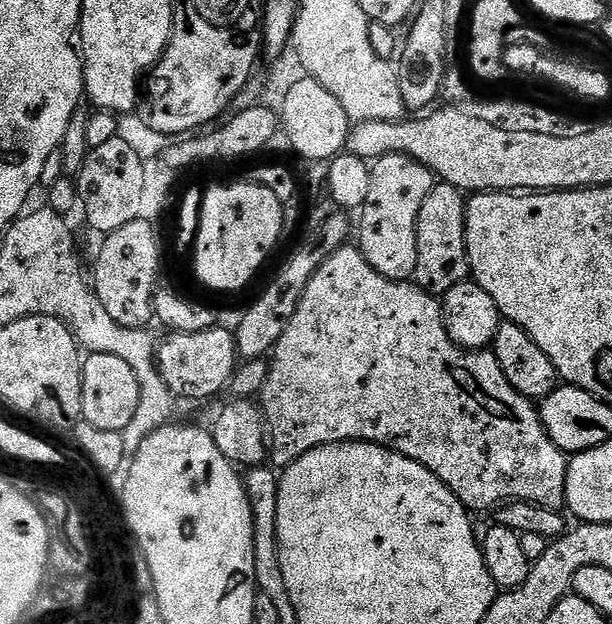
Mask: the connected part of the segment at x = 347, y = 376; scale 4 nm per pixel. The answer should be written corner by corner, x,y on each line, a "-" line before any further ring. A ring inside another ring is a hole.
356,246
339,248
323,261
323,265
319,265
315,275
303,289
303,295
295,309
295,317
291,317
287,329
283,329
283,337
279,337
279,341
273,346
268,364
267,381
259,392
259,408
267,428
268,454
274,468
287,468
296,459
303,457
303,453
321,447
324,443
378,443
380,447
389,447
403,457
411,457
411,461
419,461
419,465
431,469
431,473
435,473
435,477
439,477
439,481
443,481
443,485
447,485
447,489
451,489
451,493
455,493
455,497
459,497
459,501
470,512
485,511
488,507
493,509
506,501
534,503
552,511
561,511
565,507
569,459
564,451
557,448
555,441
551,441
541,420
538,404
511,389
511,381
503,377
503,369
499,369
499,361
495,361
492,350
466,351
464,347
451,341
445,328
445,318
441,315
441,304
434,296
417,286
416,282
385,279
375,273
375,269
371,269
371,265

